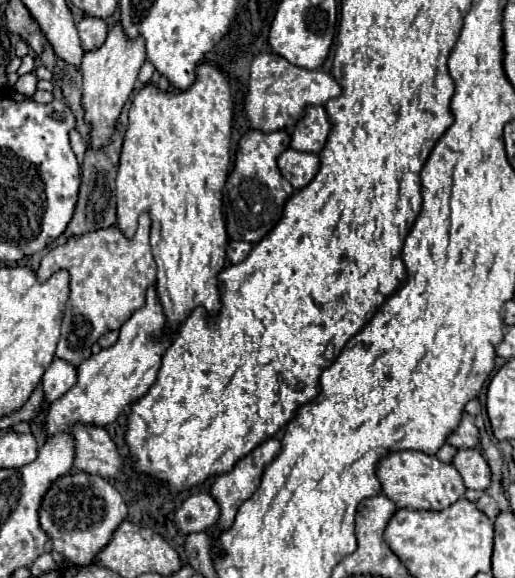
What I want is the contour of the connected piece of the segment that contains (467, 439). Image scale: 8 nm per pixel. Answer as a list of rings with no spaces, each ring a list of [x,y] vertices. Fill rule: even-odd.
[[[464,413],[462,423],[458,425],[458,429],[452,433],[454,437],[448,437],[448,443],[454,445],[456,449],[468,449],[468,447],[476,447],[480,437],[478,437],[478,429],[474,425],[474,417]]]

